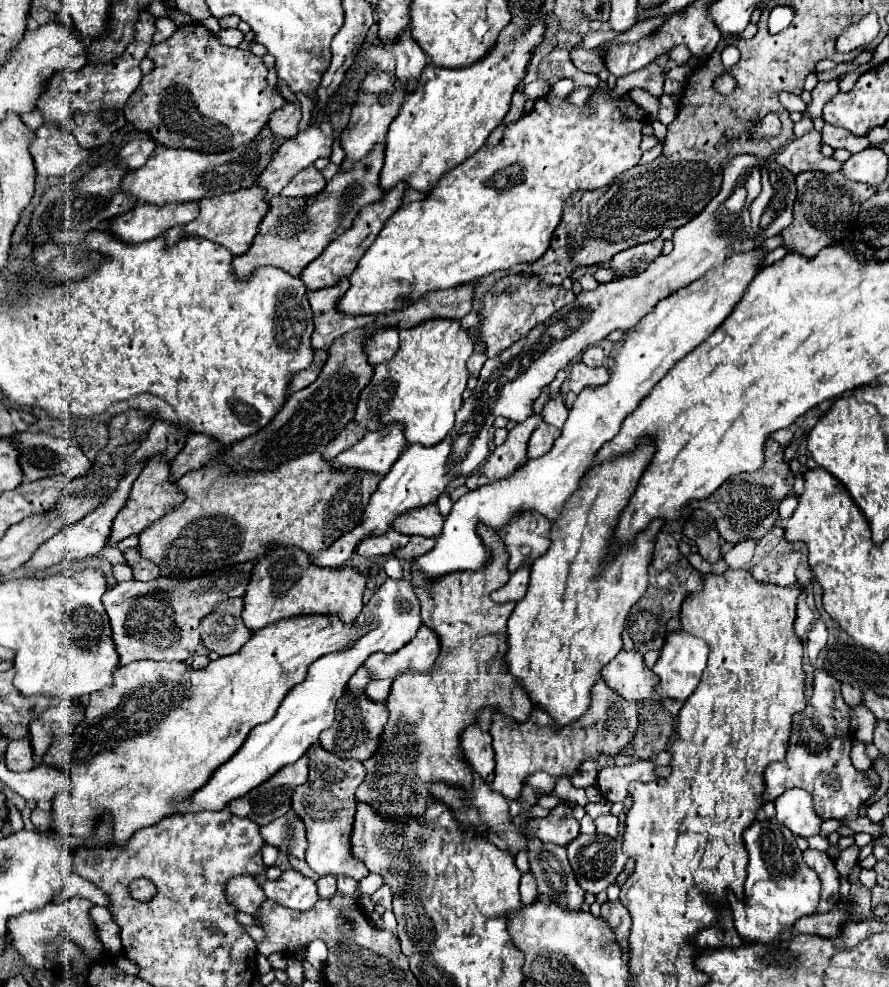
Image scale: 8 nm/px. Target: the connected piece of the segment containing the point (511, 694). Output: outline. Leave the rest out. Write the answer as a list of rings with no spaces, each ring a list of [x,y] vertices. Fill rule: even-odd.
[[[478,525],[476,533],[482,539],[482,545],[490,551],[490,559],[484,569],[456,571],[456,573],[448,573],[446,577],[438,577],[434,581],[426,579],[414,565],[410,569],[412,585],[416,587],[416,597],[422,603],[422,623],[438,633],[442,651],[428,673],[408,671],[394,679],[390,697],[386,701],[390,719],[382,733],[382,745],[372,759],[364,761],[368,773],[364,783],[356,791],[356,801],[364,801],[376,807],[376,811],[384,817],[394,817],[404,821],[412,813],[422,813],[428,807],[428,801],[432,801],[426,789],[430,781],[444,781],[448,785],[462,785],[464,789],[470,789],[474,771],[462,759],[462,749],[458,741],[460,741],[460,733],[468,725],[476,723],[478,709],[496,707],[498,711],[520,723],[526,721],[526,717],[530,717],[532,711],[532,701],[528,699],[528,693],[522,689],[518,679],[510,675],[504,661],[504,655],[508,651],[506,621],[514,609],[514,603],[494,603],[490,599],[490,593],[504,587],[510,579],[508,553],[504,549],[500,535],[488,525]]]

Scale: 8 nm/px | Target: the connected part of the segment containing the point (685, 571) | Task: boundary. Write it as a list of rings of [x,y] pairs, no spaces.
[[[658,533],[656,537],[656,547],[648,567],[648,575],[650,575],[650,585],[646,593],[640,597],[640,601],[630,609],[630,615],[626,619],[626,629],[622,633],[624,649],[640,649],[640,653],[646,653],[650,649],[662,649],[666,641],[668,619],[678,617],[686,593],[702,589],[702,575],[678,551],[678,543],[668,533]]]

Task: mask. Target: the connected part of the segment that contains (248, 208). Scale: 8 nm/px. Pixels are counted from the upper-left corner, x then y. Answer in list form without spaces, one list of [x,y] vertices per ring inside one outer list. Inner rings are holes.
[[[258,185],[240,189],[240,191],[232,191],[232,193],[220,195],[220,197],[206,197],[200,201],[200,215],[194,221],[168,229],[164,233],[164,237],[168,243],[176,243],[176,239],[180,239],[182,235],[188,235],[188,233],[204,235],[206,239],[228,247],[234,255],[244,255],[250,249],[250,245],[260,229],[260,223],[266,217],[264,213],[268,213],[268,209],[270,209],[270,201],[266,199],[266,189],[262,189]]]

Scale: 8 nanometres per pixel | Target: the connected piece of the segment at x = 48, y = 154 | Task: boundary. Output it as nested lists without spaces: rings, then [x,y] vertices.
[[[44,123],[36,131],[36,139],[30,145],[30,153],[34,157],[38,175],[68,175],[74,171],[82,159],[90,153],[90,149],[78,151],[78,141],[72,133],[68,133],[60,125]]]

